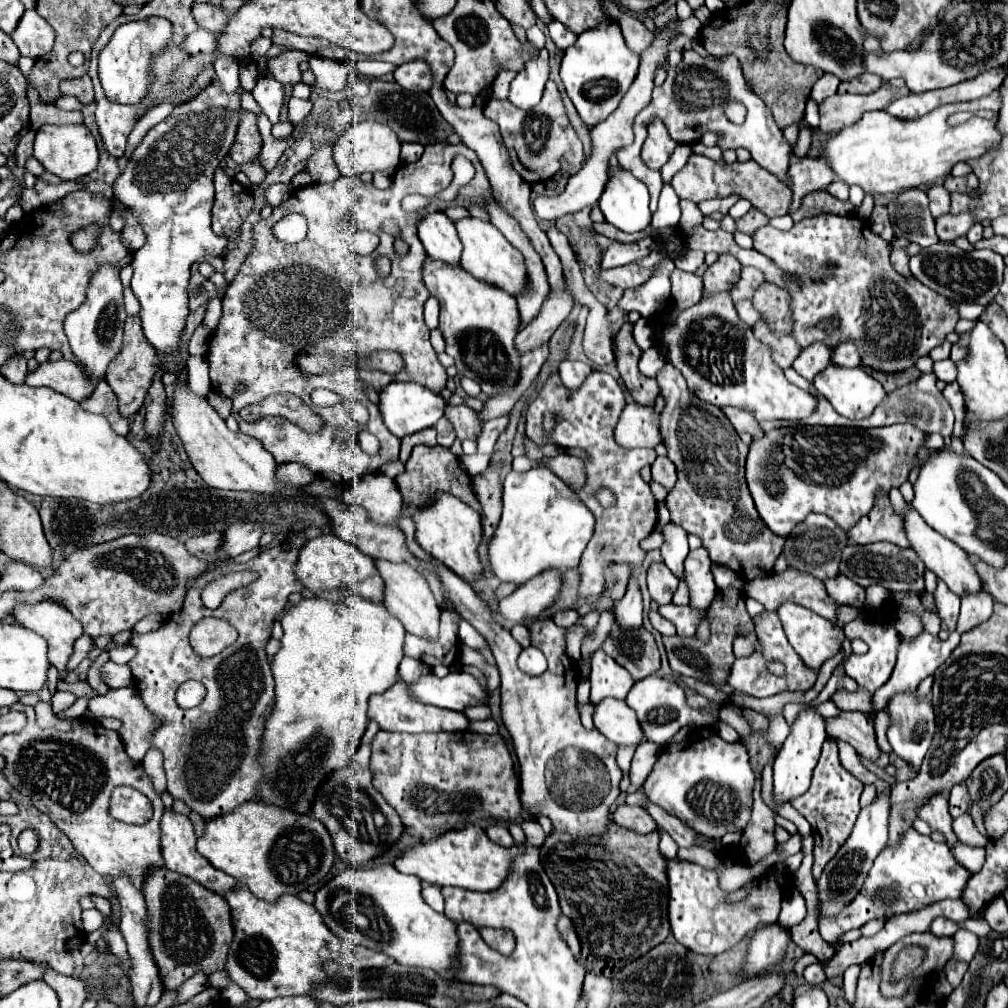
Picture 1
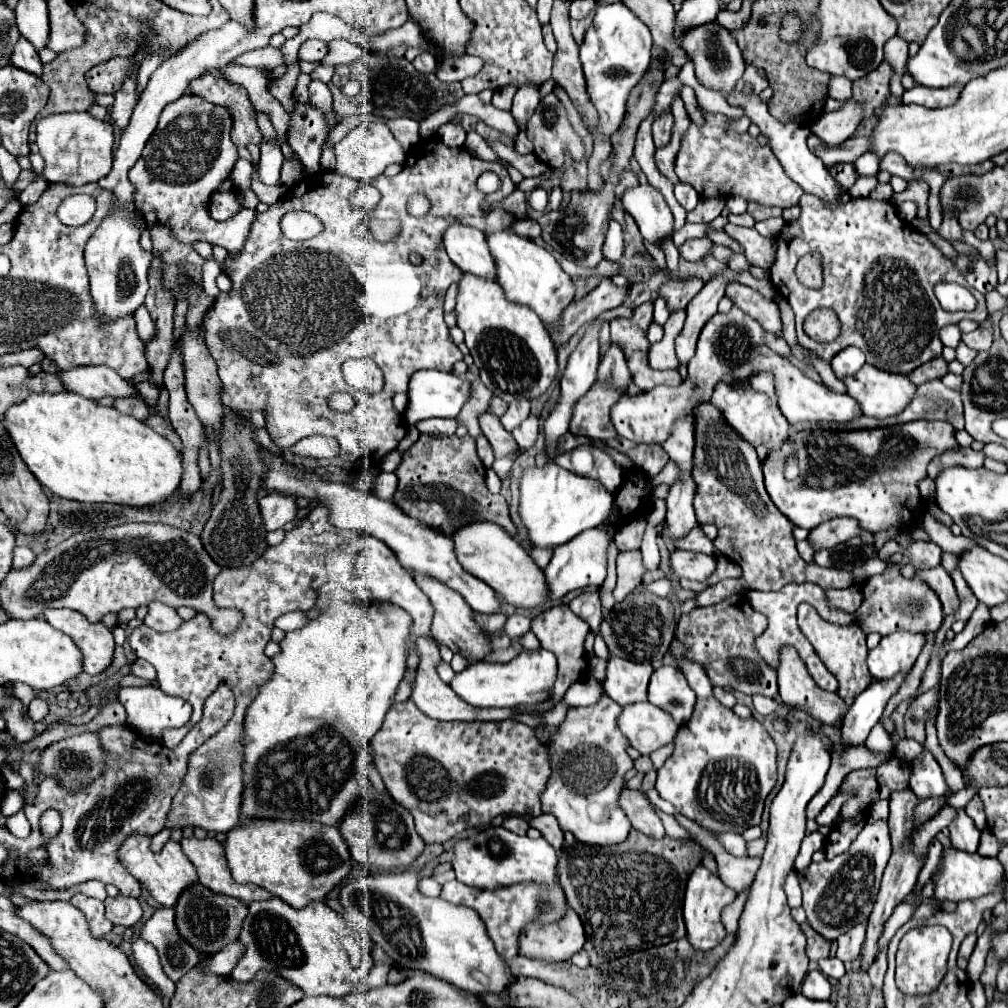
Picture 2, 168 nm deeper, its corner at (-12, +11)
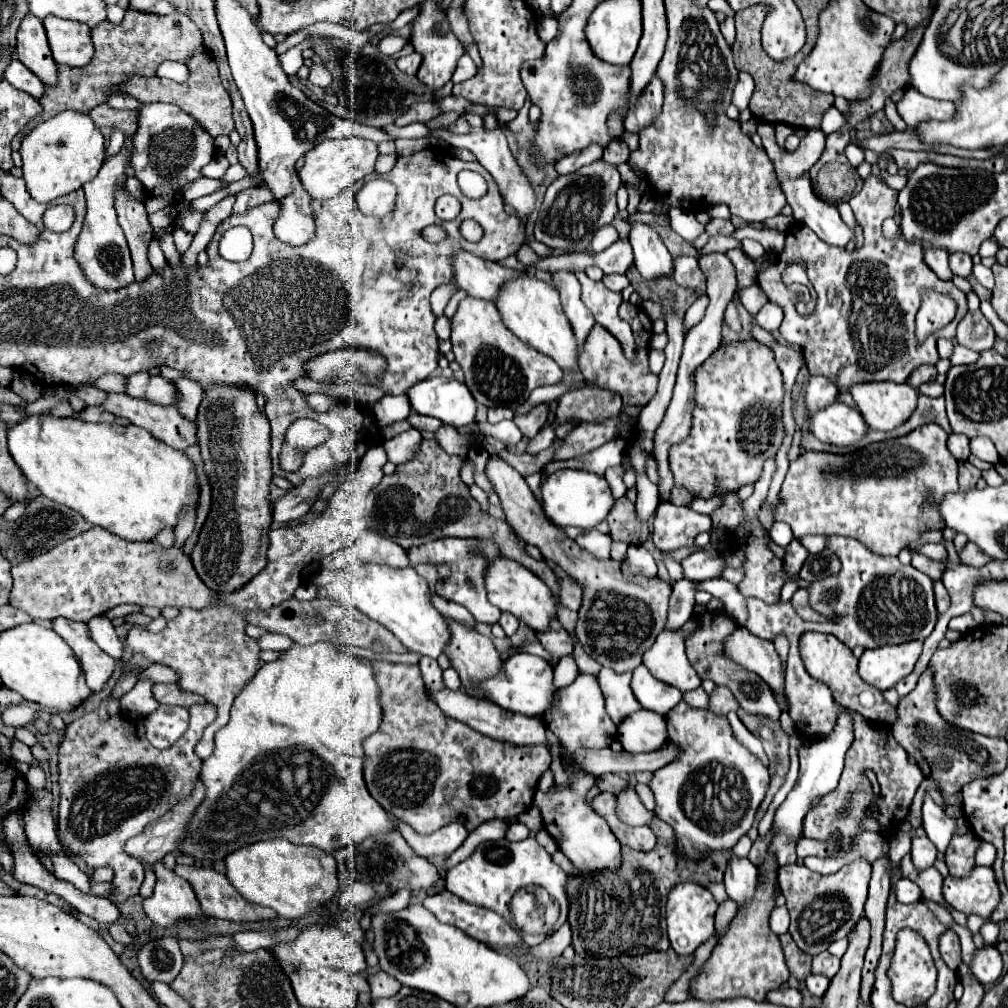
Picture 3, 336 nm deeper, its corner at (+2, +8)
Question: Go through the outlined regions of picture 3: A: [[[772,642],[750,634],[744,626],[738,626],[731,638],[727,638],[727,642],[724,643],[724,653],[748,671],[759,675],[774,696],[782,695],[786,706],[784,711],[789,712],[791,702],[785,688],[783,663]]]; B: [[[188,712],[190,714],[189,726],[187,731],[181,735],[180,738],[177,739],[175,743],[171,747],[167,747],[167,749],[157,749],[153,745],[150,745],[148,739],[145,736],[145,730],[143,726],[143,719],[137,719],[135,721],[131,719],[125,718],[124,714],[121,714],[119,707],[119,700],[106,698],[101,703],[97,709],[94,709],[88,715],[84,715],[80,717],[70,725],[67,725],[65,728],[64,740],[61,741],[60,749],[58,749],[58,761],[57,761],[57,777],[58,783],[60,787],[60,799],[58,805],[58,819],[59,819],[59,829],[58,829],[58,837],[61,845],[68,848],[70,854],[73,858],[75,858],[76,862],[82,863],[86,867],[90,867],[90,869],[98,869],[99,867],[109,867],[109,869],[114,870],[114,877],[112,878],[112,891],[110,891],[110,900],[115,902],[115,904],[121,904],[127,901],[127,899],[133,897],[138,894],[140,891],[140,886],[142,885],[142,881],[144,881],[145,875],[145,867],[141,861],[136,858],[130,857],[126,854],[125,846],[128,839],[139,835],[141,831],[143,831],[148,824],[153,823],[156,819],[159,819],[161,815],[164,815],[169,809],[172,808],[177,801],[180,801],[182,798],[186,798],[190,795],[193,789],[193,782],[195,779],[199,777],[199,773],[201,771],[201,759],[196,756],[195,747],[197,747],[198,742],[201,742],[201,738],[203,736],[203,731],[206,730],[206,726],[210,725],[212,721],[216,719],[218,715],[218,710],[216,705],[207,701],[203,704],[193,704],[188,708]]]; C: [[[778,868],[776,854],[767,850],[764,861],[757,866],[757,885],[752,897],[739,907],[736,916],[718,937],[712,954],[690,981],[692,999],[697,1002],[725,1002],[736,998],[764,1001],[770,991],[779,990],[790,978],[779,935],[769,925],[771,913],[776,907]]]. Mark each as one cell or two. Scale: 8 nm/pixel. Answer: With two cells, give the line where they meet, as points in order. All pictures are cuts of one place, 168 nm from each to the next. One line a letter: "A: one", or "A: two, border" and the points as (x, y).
A: one
B: one
C: one

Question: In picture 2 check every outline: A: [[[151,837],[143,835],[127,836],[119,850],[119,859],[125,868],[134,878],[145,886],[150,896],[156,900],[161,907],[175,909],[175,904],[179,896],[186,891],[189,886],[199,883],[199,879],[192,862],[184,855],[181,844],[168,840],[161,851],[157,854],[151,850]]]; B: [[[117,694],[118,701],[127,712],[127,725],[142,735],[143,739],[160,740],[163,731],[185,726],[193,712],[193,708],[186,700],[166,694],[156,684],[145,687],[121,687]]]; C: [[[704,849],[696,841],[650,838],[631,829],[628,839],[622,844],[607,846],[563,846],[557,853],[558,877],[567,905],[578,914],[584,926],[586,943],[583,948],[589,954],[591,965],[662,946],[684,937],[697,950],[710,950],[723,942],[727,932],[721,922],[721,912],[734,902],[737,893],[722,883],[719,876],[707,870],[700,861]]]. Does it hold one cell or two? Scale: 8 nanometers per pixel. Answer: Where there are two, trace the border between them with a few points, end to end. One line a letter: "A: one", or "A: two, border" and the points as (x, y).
A: one
B: one
C: two, border (699, 863), (689, 874), (681, 899), (685, 936)

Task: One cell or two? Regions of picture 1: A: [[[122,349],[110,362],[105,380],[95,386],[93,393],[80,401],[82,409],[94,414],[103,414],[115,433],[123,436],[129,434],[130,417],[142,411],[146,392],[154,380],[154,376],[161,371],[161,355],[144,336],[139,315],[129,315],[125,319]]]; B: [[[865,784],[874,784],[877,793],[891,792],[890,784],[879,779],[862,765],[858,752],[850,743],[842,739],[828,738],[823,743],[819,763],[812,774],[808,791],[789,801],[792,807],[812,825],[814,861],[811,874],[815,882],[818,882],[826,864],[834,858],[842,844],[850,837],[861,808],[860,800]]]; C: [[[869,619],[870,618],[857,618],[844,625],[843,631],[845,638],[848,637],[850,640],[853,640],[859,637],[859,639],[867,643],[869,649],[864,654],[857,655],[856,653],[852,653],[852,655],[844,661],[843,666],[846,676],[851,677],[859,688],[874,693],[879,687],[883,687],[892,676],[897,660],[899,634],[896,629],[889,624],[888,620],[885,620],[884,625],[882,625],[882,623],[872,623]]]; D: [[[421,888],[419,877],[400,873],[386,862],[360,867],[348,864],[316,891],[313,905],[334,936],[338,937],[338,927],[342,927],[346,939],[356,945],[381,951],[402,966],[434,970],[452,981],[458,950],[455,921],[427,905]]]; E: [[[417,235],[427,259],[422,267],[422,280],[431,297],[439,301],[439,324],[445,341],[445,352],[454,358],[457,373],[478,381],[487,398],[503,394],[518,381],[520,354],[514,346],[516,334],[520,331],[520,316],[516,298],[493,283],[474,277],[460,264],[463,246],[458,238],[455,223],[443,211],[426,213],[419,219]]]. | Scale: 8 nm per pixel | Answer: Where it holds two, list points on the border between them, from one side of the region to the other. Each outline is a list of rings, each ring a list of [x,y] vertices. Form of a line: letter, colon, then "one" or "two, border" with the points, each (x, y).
A: two, border (105, 379), (117, 399), (119, 412), (128, 418)
B: two, border (835, 740), (838, 761), (864, 784)
C: one
D: one
E: two, border (427, 257), (443, 261), (459, 264)

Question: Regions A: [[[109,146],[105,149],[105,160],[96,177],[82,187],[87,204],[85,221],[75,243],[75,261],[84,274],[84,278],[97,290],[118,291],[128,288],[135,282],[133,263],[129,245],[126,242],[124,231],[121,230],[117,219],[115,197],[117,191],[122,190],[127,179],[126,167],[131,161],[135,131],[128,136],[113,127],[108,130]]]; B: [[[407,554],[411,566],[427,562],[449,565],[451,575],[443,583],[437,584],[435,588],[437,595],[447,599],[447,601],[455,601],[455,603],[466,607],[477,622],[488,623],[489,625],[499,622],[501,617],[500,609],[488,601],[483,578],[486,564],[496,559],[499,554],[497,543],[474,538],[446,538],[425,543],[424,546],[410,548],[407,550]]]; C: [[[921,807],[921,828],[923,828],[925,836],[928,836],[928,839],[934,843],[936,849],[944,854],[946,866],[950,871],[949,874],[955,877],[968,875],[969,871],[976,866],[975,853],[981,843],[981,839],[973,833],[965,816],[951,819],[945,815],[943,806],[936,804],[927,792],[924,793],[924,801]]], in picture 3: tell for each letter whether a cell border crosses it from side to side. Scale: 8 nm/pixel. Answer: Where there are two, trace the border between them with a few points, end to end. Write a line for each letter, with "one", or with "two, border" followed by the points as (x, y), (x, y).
A: two, border (125, 136), (120, 148), (105, 159)
B: one
C: two, border (971, 831), (955, 833), (949, 839), (943, 853)

